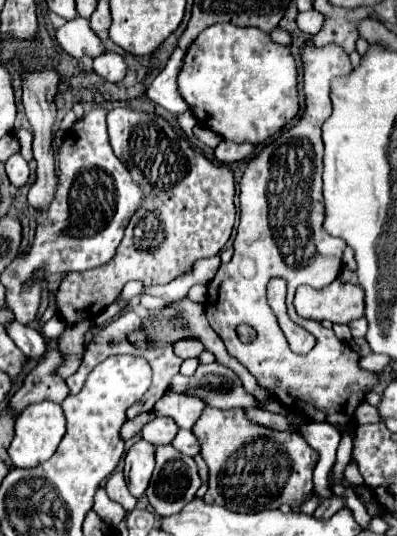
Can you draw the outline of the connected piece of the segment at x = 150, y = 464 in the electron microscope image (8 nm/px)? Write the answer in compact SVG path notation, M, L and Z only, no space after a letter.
M145 440L135 442L125 456L125 464L127 464L125 476L127 476L129 492L135 498L139 498L147 490L155 468L155 446Z

